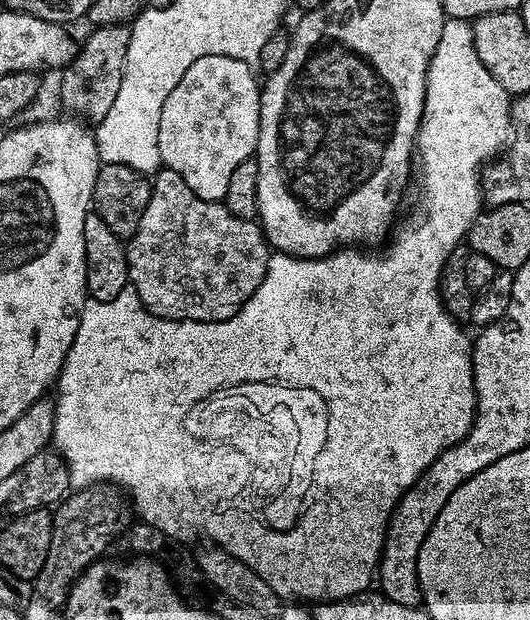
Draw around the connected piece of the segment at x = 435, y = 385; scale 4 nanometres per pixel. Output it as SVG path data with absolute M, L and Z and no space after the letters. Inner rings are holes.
M448 18L443 23L435 55L429 60L429 75L425 80L425 114L415 146L419 165L421 161L421 206L414 211L410 221L402 220L396 226L391 240L384 246L386 249L382 257L364 257L361 254L364 252L357 247L338 249L328 257L292 257L286 253L270 252L263 283L255 287L255 295L243 303L241 310L226 321L168 321L149 313L132 287L119 291L115 299L86 300L79 319L79 331L75 331L73 348L55 382L57 418L52 444L69 469L70 486L74 490L87 489L91 483L112 483L120 487L131 498L132 508L144 524L154 525L169 539L189 537L192 533L210 537L216 548L225 549L235 559L247 563L247 567L251 567L251 571L255 571L255 575L264 579L278 595L290 593L301 601L318 603L368 590L374 584L375 574L383 560L385 533L393 513L387 513L387 509L381 507L381 511L371 511L371 515L367 515L365 509L361 509L361 505L365 505L365 481L361 481L361 469L357 469L357 457L349 453L349 445L373 445L373 437L381 437L381 429L397 425L397 421L401 421L401 413L405 413L405 453L401 461L397 461L397 469L389 469L389 501L400 505L401 495L425 474L427 467L431 467L443 451L457 445L471 431L473 418L477 416L473 341L445 310L441 301L441 272L449 256L468 238L474 219L482 212L481 170L511 140L510 104L510 94L479 59L472 24L463 19Z

